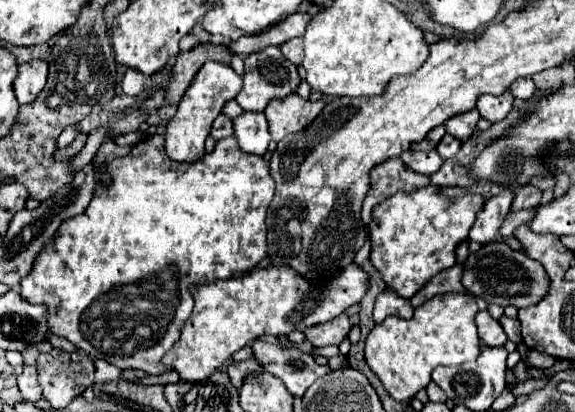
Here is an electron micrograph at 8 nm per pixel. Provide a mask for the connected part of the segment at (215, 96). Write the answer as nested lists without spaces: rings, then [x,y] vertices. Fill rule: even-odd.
[[[207,60],[205,66],[197,72],[193,84],[179,102],[177,114],[169,120],[169,126],[165,130],[165,148],[169,158],[177,162],[197,162],[199,158],[203,158],[205,138],[211,132],[213,120],[221,114],[223,106],[229,100],[233,100],[235,94],[239,94],[241,88],[243,88],[243,80],[241,76],[237,76],[237,72],[231,66],[219,64],[215,60]]]

